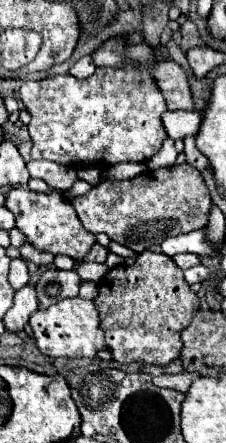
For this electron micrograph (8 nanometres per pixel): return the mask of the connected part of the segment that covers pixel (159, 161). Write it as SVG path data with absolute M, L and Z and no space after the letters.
M170 138L164 140L162 144L162 150L158 156L154 156L150 162L148 162L148 168L160 168L160 166L172 166L176 162L176 148L174 148L174 142Z

